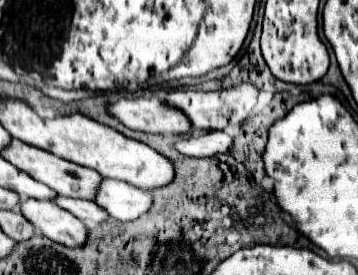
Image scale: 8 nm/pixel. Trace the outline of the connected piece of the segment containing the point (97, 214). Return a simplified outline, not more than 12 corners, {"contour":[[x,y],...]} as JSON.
{"contour":[[56,195],[56,205],[86,225],[108,215],[92,201]]}

